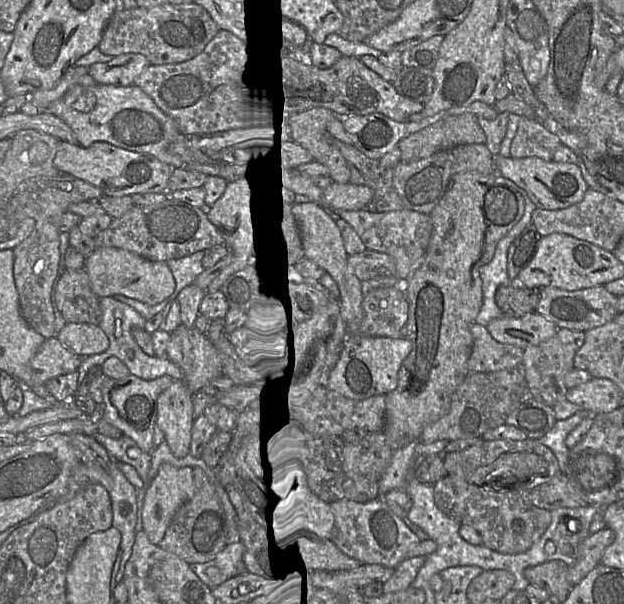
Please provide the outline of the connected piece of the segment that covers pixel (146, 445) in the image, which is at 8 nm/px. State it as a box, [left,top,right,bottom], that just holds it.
[102,374,173,453]

